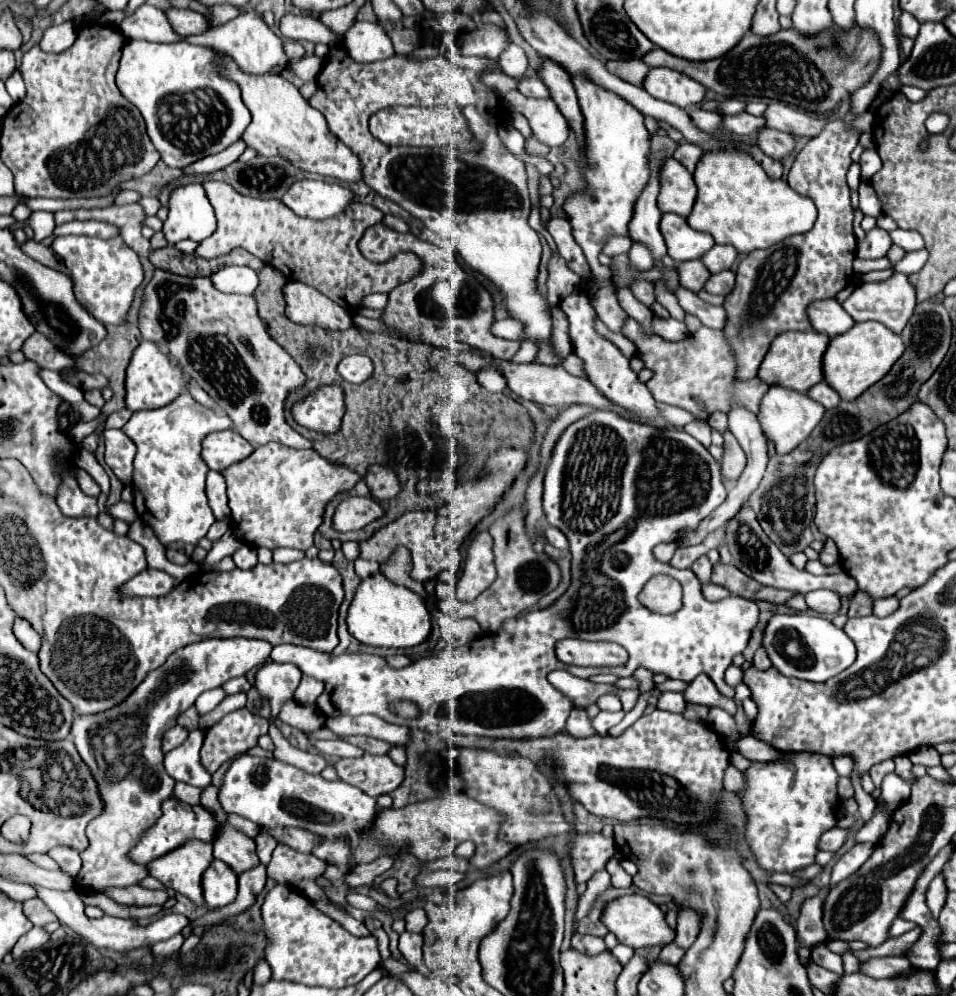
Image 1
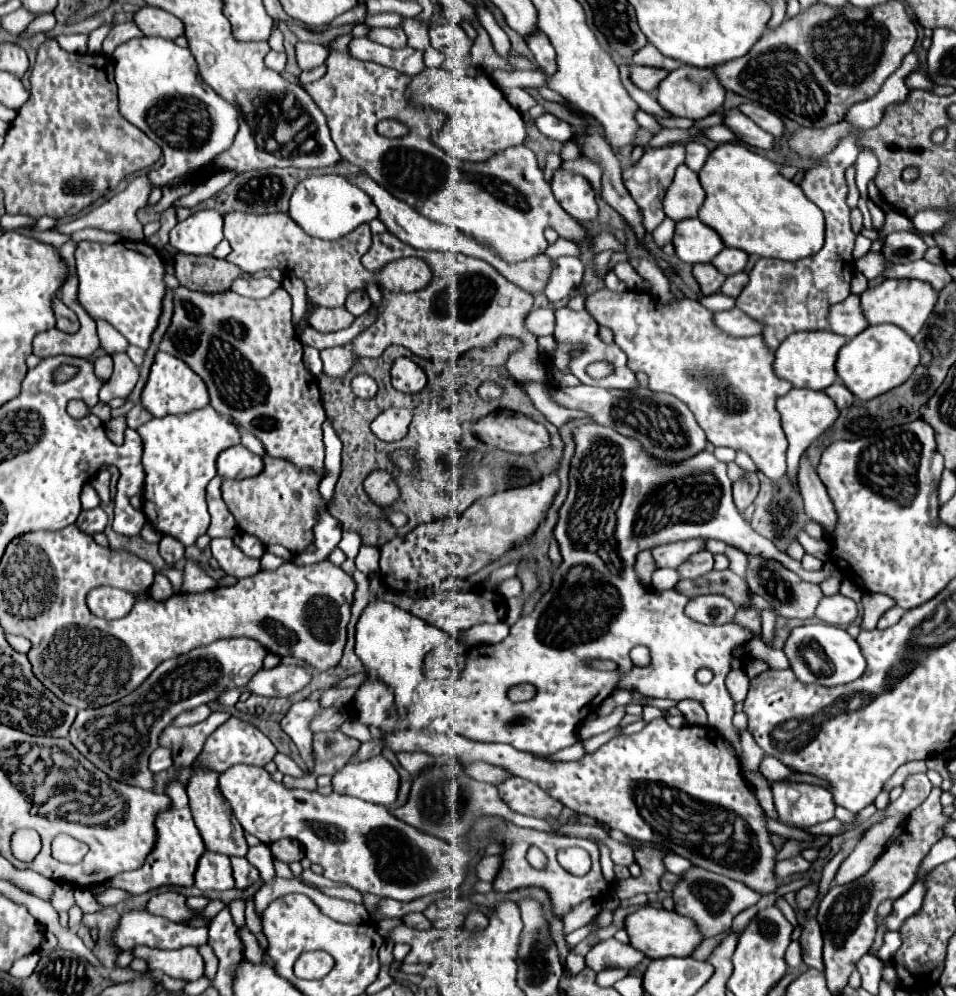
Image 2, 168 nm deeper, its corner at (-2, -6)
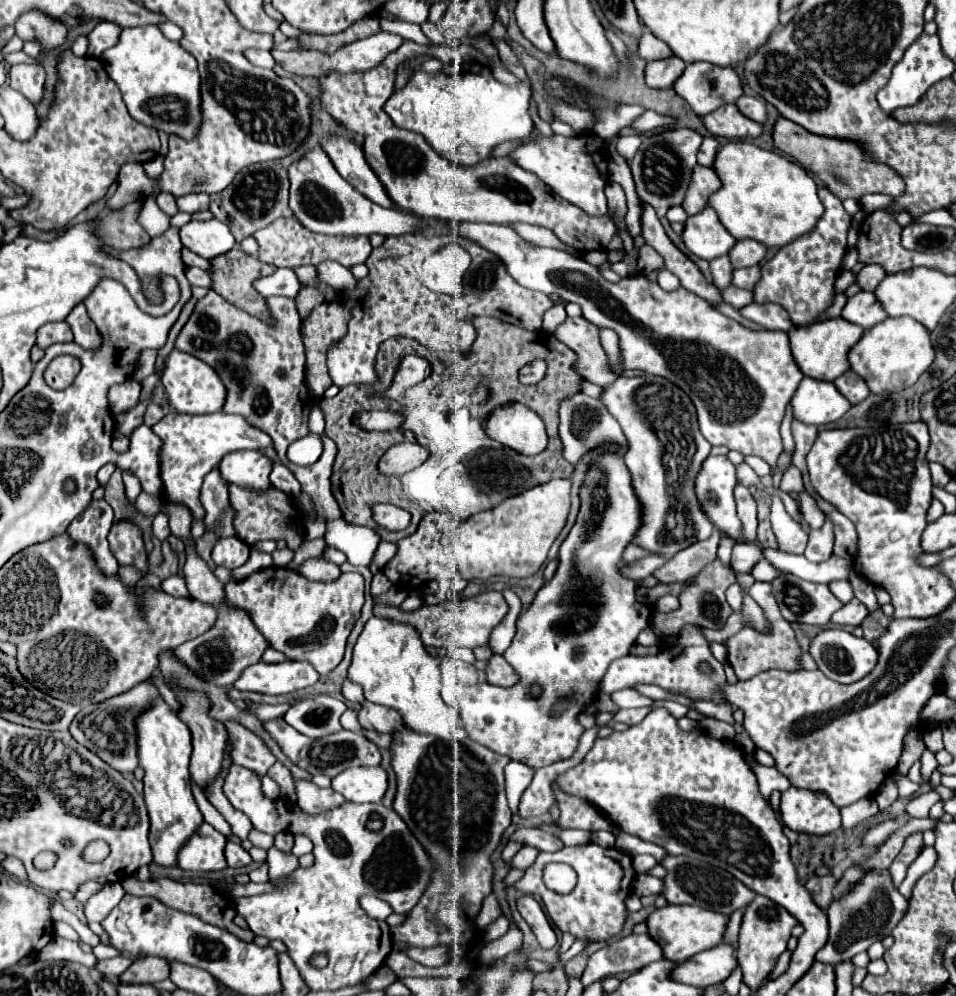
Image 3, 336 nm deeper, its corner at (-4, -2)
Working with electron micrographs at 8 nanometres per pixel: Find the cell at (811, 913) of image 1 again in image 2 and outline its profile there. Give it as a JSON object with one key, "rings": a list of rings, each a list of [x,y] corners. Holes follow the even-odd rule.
{"rings":[[[798,940],[790,942],[790,946],[786,950],[786,962],[788,962],[788,968],[800,968],[802,966],[802,948],[800,948]]]}

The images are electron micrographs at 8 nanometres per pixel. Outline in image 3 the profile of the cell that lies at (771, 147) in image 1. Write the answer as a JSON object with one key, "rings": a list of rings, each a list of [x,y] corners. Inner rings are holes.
{"rings":[[[724,104],[718,110],[702,116],[706,130],[714,136],[730,140],[752,140],[762,134],[762,126],[738,112],[736,104]]]}

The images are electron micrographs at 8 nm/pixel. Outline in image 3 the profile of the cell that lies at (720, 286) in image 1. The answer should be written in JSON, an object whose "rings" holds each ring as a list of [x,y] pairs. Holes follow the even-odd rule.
{"rings":[[[750,266],[750,268],[734,270],[734,280],[732,280],[732,284],[738,286],[738,288],[748,288],[748,290],[752,290],[758,280],[760,280],[760,266]]]}

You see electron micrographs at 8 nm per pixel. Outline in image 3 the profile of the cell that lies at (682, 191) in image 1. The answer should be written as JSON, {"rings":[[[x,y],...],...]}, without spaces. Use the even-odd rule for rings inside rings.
{"rings":[[[696,166],[694,168],[694,178],[690,182],[690,190],[684,198],[684,212],[688,216],[694,216],[698,214],[700,210],[706,208],[708,204],[708,198],[722,186],[720,178],[716,176],[716,172],[712,168],[706,168],[706,166]]]}

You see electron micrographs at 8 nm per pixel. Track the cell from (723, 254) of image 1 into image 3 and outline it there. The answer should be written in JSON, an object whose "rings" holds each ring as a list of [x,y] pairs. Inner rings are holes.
{"rings":[[[738,240],[728,256],[734,262],[734,268],[748,268],[760,264],[766,256],[766,250],[768,248],[758,240]]]}

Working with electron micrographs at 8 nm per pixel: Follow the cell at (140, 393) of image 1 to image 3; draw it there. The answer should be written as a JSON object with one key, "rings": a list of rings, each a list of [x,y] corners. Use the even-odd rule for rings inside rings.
{"rings":[[[172,350],[172,354],[168,356],[164,372],[162,372],[162,384],[168,392],[170,406],[174,406],[178,412],[184,412],[184,414],[220,412],[226,402],[226,386],[222,384],[216,370],[210,368],[200,358],[180,350]]]}

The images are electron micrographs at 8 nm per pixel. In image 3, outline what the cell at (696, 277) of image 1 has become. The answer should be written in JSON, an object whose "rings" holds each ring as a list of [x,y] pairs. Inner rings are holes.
{"rings":[[[722,256],[722,258],[716,258],[710,262],[710,270],[712,270],[712,276],[714,276],[714,284],[724,290],[730,286],[732,282],[732,264],[730,264],[730,258],[728,256]]]}

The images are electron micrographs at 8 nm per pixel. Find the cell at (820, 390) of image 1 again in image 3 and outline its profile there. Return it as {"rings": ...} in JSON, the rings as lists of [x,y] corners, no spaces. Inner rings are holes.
{"rings":[[[846,370],[842,376],[838,376],[834,380],[834,384],[848,398],[850,404],[858,404],[858,402],[862,402],[870,394],[866,382],[854,370]]]}

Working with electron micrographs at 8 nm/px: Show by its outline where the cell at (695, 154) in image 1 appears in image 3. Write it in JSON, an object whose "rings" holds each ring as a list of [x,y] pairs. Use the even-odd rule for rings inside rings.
{"rings":[[[712,136],[704,138],[704,142],[700,146],[700,152],[698,152],[698,164],[712,168],[714,158],[716,158],[716,150],[718,150],[718,142]]]}

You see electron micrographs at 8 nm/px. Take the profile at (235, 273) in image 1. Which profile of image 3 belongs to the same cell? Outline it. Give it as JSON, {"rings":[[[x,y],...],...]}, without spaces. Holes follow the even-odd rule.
{"rings":[[[278,268],[274,274],[270,274],[266,278],[258,278],[258,282],[254,282],[254,288],[264,298],[270,298],[270,296],[296,298],[298,290],[300,290],[300,282],[292,268]]]}

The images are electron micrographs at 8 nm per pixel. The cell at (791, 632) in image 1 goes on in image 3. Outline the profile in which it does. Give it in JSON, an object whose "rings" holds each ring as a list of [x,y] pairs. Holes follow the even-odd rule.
{"rings":[[[834,628],[834,630],[822,630],[810,646],[810,654],[812,658],[818,662],[820,672],[824,672],[830,680],[840,682],[840,684],[852,684],[862,680],[866,674],[872,672],[872,668],[878,664],[878,652],[876,648],[864,640],[864,638],[856,638],[854,634]]]}

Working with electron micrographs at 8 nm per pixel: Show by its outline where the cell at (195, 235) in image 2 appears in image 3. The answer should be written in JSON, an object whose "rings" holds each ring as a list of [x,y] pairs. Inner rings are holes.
{"rings":[[[216,218],[208,222],[188,222],[180,228],[180,238],[188,250],[206,260],[212,260],[236,248],[236,240],[230,234],[230,228]]]}

